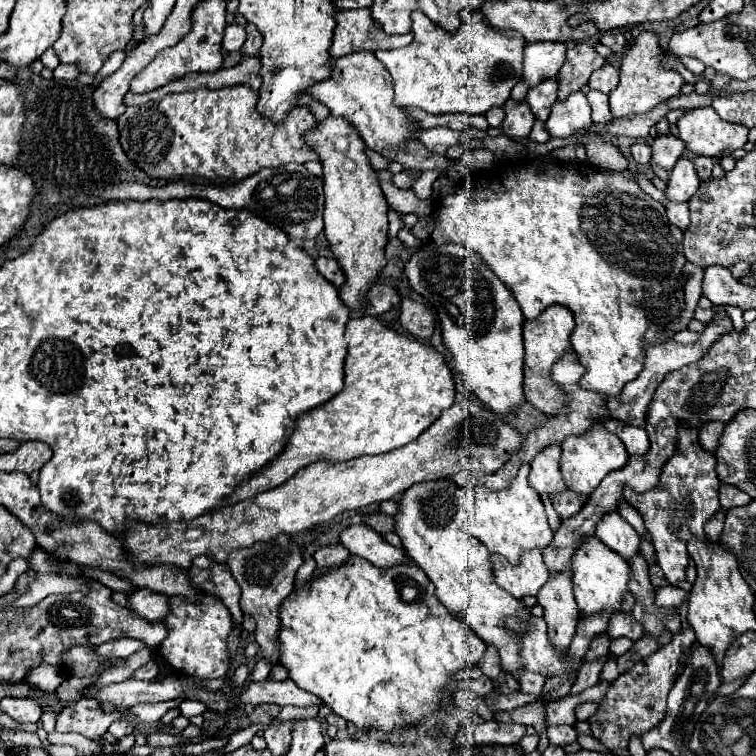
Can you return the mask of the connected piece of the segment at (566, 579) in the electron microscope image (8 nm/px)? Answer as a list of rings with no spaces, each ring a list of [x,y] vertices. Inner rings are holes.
[[[567,568],[563,572],[551,574],[547,584],[537,594],[537,602],[545,610],[543,618],[549,628],[549,640],[561,650],[569,648],[579,622],[579,610],[571,584],[571,568]]]

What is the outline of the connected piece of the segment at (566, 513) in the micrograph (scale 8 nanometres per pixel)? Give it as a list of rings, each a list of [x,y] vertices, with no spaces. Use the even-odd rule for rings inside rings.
[[[565,490],[561,494],[555,494],[551,500],[553,500],[553,508],[557,510],[557,514],[561,518],[571,518],[581,510],[581,506],[585,504],[587,498],[581,498],[579,494],[573,494],[571,490]]]

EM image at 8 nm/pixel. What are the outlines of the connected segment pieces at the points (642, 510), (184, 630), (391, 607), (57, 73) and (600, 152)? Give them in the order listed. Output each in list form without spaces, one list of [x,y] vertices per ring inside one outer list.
[[[687,426],[679,428],[679,446],[677,452],[667,460],[667,464],[661,470],[659,490],[649,490],[645,494],[635,494],[631,490],[625,490],[625,500],[637,508],[637,512],[643,516],[645,528],[653,538],[653,546],[657,552],[657,564],[665,574],[665,580],[671,586],[677,586],[679,582],[685,582],[685,570],[687,570],[687,548],[685,542],[677,536],[681,526],[687,526],[695,536],[705,538],[705,524],[721,510],[719,506],[719,478],[715,472],[715,456],[711,452],[701,450],[697,442],[697,430],[689,430]]]
[[[205,594],[205,598],[201,598],[199,604],[189,604],[177,596],[169,598],[169,604],[171,604],[171,614],[163,620],[165,626],[169,626],[169,634],[161,642],[159,648],[161,658],[165,658],[173,670],[185,676],[201,680],[227,676],[231,668],[227,636],[233,628],[233,620],[227,606],[211,594]]]
[[[349,556],[347,562],[339,568],[333,568],[325,574],[317,574],[313,576],[313,580],[309,584],[305,584],[303,590],[295,590],[291,596],[287,596],[281,604],[281,628],[279,628],[279,640],[281,640],[281,658],[279,664],[283,664],[289,670],[289,678],[303,690],[319,696],[323,700],[323,704],[327,704],[335,714],[339,714],[341,718],[345,718],[347,722],[353,722],[357,726],[357,730],[381,730],[385,734],[395,732],[397,728],[409,728],[409,726],[417,726],[421,724],[427,716],[437,714],[441,708],[457,708],[457,678],[455,674],[463,668],[475,666],[477,660],[483,658],[487,646],[485,642],[481,642],[481,638],[477,638],[469,626],[465,626],[463,618],[457,618],[455,614],[451,614],[435,596],[433,592],[433,582],[427,578],[427,574],[423,574],[423,570],[415,564],[411,566],[393,566],[393,568],[377,568],[371,562],[359,558],[359,556]]]
[[[59,64],[59,66],[53,70],[53,76],[55,76],[57,80],[73,80],[75,76],[79,76],[79,70],[77,70],[77,66],[73,66],[73,64]]]
[[[589,142],[585,146],[587,150],[587,160],[597,166],[599,170],[607,170],[607,172],[625,172],[629,168],[627,158],[613,146],[607,142]]]

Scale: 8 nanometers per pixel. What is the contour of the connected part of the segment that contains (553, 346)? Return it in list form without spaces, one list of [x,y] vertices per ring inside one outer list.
[[[549,306],[535,320],[527,320],[523,324],[523,342],[525,342],[525,398],[539,412],[547,416],[557,416],[565,408],[565,392],[551,378],[553,364],[563,358],[571,350],[571,332],[575,328],[575,320],[571,310],[565,306]]]

